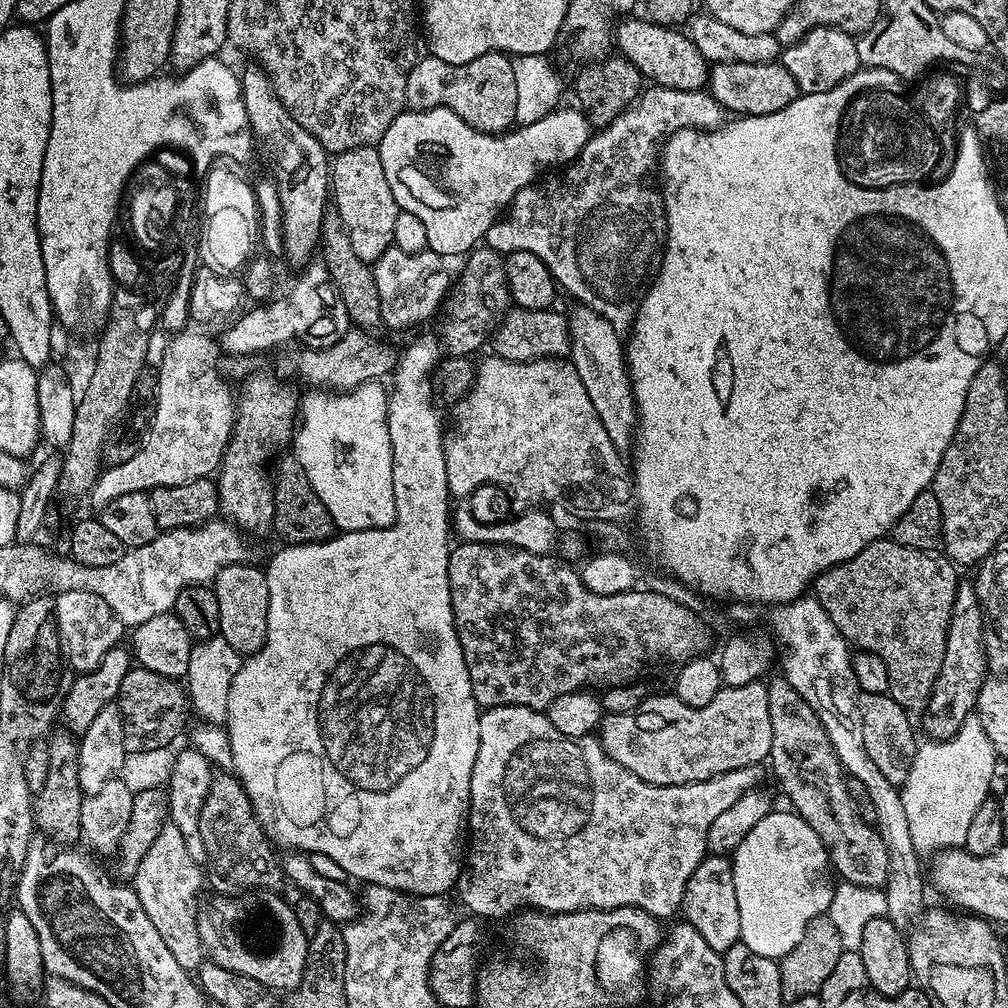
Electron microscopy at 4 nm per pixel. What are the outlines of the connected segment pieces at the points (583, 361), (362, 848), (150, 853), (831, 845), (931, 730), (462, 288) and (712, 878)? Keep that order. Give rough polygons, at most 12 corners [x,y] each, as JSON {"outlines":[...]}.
{"outlines":[[[567,313],[570,362],[610,442],[631,453],[638,413],[621,333]],[[442,348],[388,392],[396,520],[285,543],[229,690],[264,834],[451,893],[482,711]],[[167,822],[131,887],[178,966],[206,956],[196,895],[206,884]],[[769,679],[768,760],[841,881],[883,889],[886,842],[856,811],[820,715]],[[957,583],[942,670],[922,717],[949,740],[976,712],[988,673],[986,617]],[[467,253],[444,320],[448,356],[487,345],[512,304],[502,253]],[[705,855],[690,874],[683,919],[723,954],[740,943],[734,870]]]}

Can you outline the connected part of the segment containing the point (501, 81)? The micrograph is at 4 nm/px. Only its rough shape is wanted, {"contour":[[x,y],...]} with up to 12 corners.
{"contour":[[505,53],[408,75],[409,109],[449,108],[480,132],[516,124]]}

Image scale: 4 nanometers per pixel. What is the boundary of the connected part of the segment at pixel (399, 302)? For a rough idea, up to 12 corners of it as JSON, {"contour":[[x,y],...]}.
{"contour":[[393,246],[376,260],[385,325],[430,319],[447,290],[445,257]]}

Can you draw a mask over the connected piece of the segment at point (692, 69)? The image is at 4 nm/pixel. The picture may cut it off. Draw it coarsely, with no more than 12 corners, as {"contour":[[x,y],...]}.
{"contour":[[623,17],[614,44],[657,87],[701,91],[707,60],[689,35]]}

